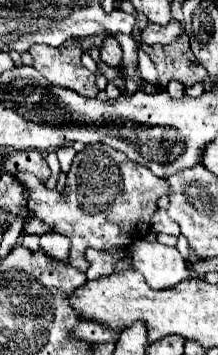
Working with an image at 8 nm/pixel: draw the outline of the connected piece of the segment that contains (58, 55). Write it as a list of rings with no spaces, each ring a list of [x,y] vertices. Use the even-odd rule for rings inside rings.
[[[76,38],[66,40],[60,48],[34,44],[28,52],[34,60],[32,66],[52,84],[72,88],[86,98],[98,96],[100,90],[96,86],[96,76],[82,66],[80,56],[84,54],[84,50]]]

